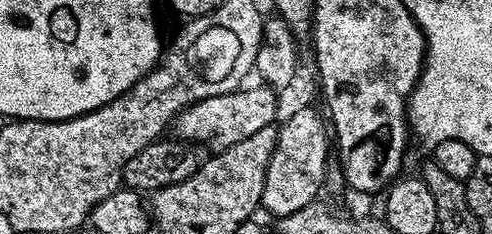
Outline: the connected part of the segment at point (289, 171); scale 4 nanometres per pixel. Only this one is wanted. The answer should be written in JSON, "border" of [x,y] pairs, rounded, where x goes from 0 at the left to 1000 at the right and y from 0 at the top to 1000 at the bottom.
{"border":[[[616,457],[610,474],[596,479],[567,543],[559,650],[539,739],[530,872],[533,897],[543,897],[547,915],[559,919],[557,927],[573,927],[587,910],[604,910],[604,893],[620,893],[620,876],[650,846],[648,812],[659,812],[669,692],[665,667],[669,543],[659,496],[650,491],[632,457]]]}

